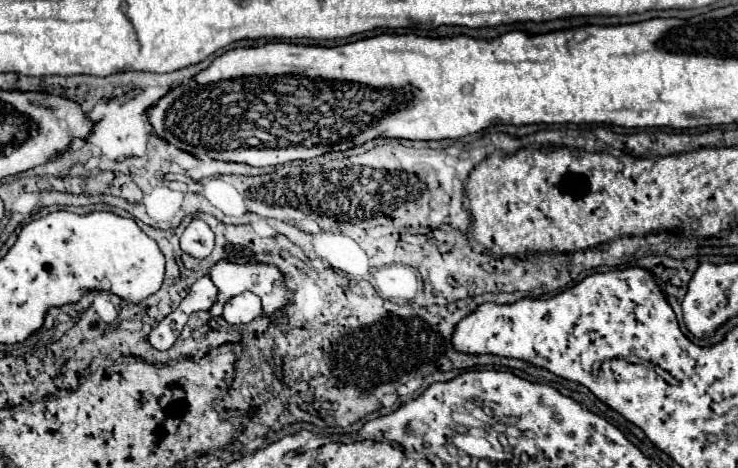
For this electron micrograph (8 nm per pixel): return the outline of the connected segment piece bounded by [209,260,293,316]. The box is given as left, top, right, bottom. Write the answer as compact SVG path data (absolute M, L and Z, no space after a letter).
M221 260L211 268L209 276L215 282L215 286L219 288L217 301L209 310L212 316L222 316L226 300L229 300L231 296L237 296L237 292L245 292L245 290L249 290L261 298L263 316L269 316L277 308L289 304L293 298L293 294L283 284L283 274L275 266L269 266L269 264L233 264L229 260Z

